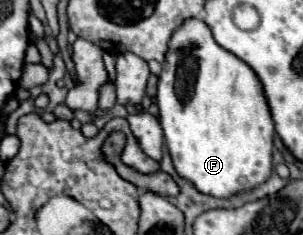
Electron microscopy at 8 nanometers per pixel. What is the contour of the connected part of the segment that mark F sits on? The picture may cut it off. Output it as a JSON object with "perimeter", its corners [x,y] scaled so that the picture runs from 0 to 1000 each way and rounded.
{"perimeter":[[[627,72],[568,140],[528,302],[515,447],[528,464],[528,532],[574,711],[587,745],[634,770],[653,813],[706,838],[766,838],[884,762],[898,728],[904,515],[865,353],[825,277],[706,174],[693,115],[667,81]]]}

